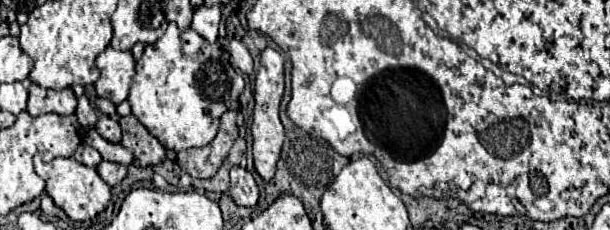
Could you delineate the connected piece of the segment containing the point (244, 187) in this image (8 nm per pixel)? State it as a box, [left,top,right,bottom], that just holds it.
[230,167,258,207]

